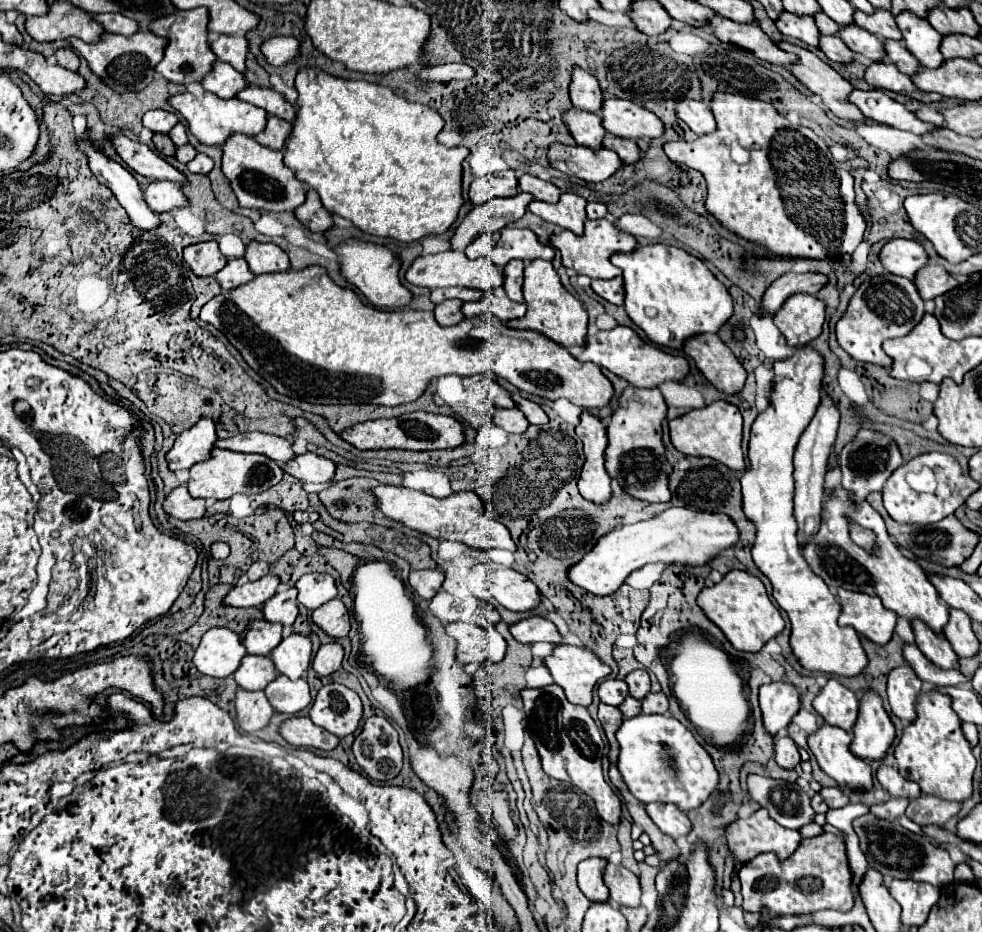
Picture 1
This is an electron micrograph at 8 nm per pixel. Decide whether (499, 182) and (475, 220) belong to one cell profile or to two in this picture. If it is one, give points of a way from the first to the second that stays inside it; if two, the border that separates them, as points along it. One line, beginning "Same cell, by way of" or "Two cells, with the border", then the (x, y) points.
Two cells, with the border (474, 206), (484, 205), (484, 203), (490, 202), (490, 199), (495, 199), (496, 197), (513, 197), (514, 195), (517, 195), (519, 192)

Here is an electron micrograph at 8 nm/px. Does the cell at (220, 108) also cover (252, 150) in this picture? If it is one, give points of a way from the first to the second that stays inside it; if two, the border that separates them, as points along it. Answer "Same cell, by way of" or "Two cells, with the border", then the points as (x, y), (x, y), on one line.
Two cells, with the border (221, 146), (222, 143), (226, 142), (226, 139), (229, 139), (229, 136), (231, 136), (231, 134), (237, 132), (253, 137)

